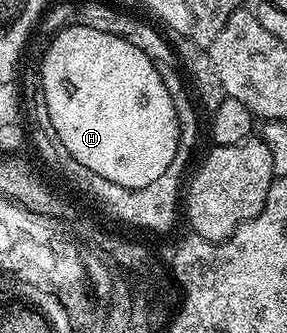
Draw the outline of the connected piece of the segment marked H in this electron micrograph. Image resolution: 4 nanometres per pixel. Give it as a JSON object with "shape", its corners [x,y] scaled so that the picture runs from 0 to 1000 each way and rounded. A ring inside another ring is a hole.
{"shape":[[[233,75],[206,99],[178,114],[181,126],[167,135],[167,150],[153,159],[153,174],[139,183],[139,255],[136,276],[153,282],[160,333],[216,441],[268,483],[286,489],[286,502],[314,502],[314,514],[376,538],[411,562],[495,565],[512,553],[537,550],[592,489],[606,489],[606,465],[620,453],[627,426],[627,372],[620,345],[606,333],[606,297],[592,297],[592,273],[578,273],[578,249],[564,249],[564,225],[551,225],[551,201],[509,165],[509,153],[481,153],[467,129],[439,129],[411,105],[383,105],[369,93],[328,93],[328,81],[286,81],[282,75]]]}

